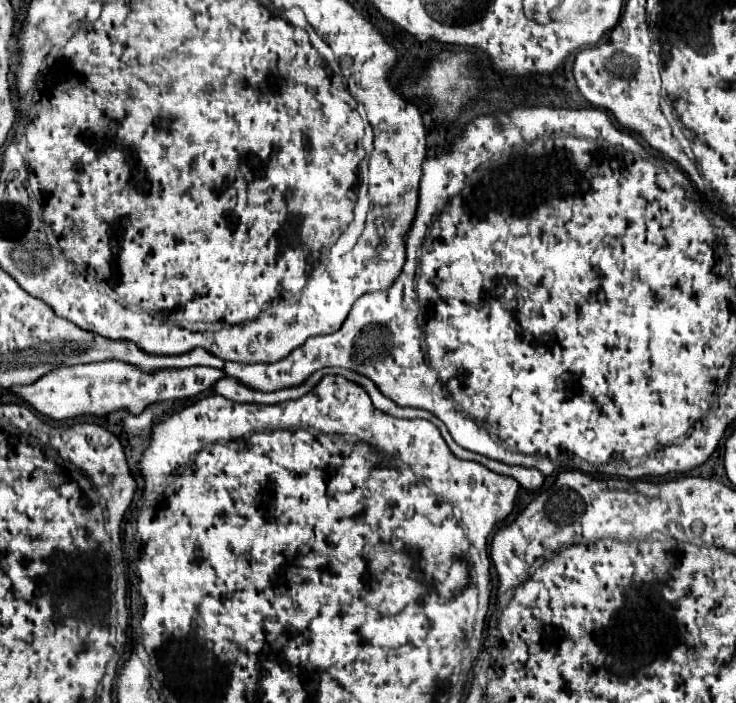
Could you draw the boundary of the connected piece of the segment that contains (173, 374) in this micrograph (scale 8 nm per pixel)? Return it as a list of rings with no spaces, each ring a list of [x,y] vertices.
[[[105,360],[93,364],[79,364],[69,368],[57,368],[35,384],[23,388],[11,388],[17,396],[29,402],[37,412],[51,420],[67,420],[75,416],[105,416],[113,410],[129,410],[133,414],[143,412],[145,406],[161,400],[181,400],[201,394],[225,376],[223,370],[209,366],[191,368],[161,368],[155,372],[143,372],[133,364],[121,360]]]

